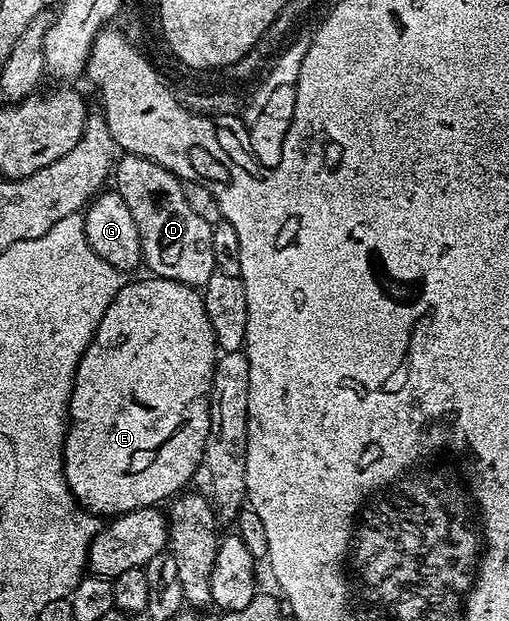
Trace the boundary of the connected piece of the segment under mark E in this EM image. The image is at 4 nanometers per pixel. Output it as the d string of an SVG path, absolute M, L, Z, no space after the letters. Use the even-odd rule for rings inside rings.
M137 279L126 282L123 289L107 305L107 313L103 313L103 321L99 321L99 329L87 345L83 357L79 361L79 369L75 373L73 392L69 402L69 418L65 433L65 480L78 503L87 511L98 517L116 517L128 511L155 507L172 500L178 493L190 486L193 474L199 471L205 458L205 446L209 440L209 405L213 394L213 374L215 373L219 348L215 341L215 333L211 329L211 321L207 321L207 309L202 292L186 283L170 279Z

